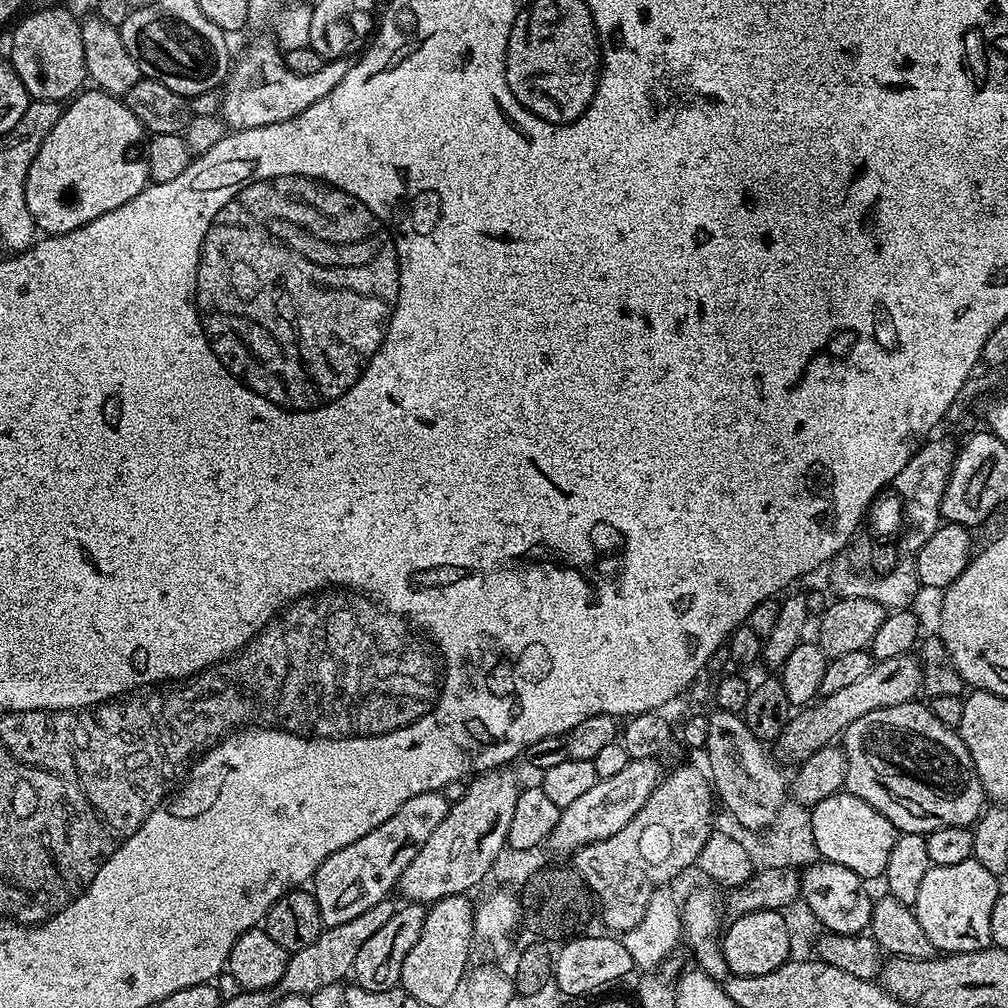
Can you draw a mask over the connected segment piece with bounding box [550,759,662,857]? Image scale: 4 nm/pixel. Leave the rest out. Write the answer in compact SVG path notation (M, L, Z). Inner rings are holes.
M655 759L629 760L628 764L614 778L597 780L586 794L581 794L570 806L562 809L558 818L558 826L554 826L550 837L550 845L560 856L571 857L582 846L590 842L598 842L602 838L610 838L610 834L618 834L642 806L650 798L662 779L662 771Z

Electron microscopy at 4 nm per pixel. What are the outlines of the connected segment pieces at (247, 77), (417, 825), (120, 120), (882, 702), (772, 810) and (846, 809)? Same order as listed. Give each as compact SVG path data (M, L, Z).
M275 43L270 44L252 44L240 56L240 61L231 65L228 79L222 85L222 95L220 98L220 109L218 115L229 129L239 130L242 128L257 128L258 126L270 126L278 122L286 122L286 118L294 118L306 110L306 106L314 106L318 98L326 98L342 78L346 78L347 67L326 66L318 70L318 74L309 76L299 76L294 74L284 65L284 57L281 49Z
M441 791L418 794L402 806L382 826L374 826L370 834L362 834L358 842L342 846L326 862L322 862L314 877L314 895L318 902L324 928L333 928L350 918L358 918L362 910L370 910L379 900L385 899L388 892L397 887L402 870L414 862L420 847L430 838L434 826L446 818L450 804Z
M103 90L88 91L81 91L61 111L54 130L50 130L46 142L42 142L28 171L26 206L37 229L44 234L78 230L94 222L94 218L102 218L102 214L110 210L118 210L118 206L130 202L130 198L137 196L150 183L147 163L143 159L135 160L134 157L128 156L128 151L139 142L142 134L138 118L124 105L123 99L117 98L113 93Z
M915 655L886 658L873 663L870 674L858 678L851 686L845 686L834 694L824 696L819 702L811 706L804 706L800 712L791 717L788 725L780 731L778 745L788 756L793 756L796 762L809 760L818 750L829 747L832 740L839 737L862 714L870 714L870 710L882 710L882 706L898 706L902 702L916 700L922 692L924 670L920 667L919 659Z
M720 709L712 712L707 715L704 754L708 758L707 771L715 795L722 800L739 827L763 831L771 827L781 813L788 796L787 779L784 780L781 770L763 749L763 743L753 735L739 713Z
M841 790L835 796L811 805L812 844L820 851L825 860L838 866L846 866L846 870L854 870L854 874L864 877L865 881L883 877L886 862L890 862L890 850L894 850L894 842L898 835L896 827L888 821L874 806L862 802L862 798L852 796Z

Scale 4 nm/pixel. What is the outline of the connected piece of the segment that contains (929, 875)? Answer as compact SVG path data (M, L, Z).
M963 860L954 866L933 866L926 870L914 911L926 938L944 954L977 952L989 947L990 910L1002 890L1001 881L977 860Z

